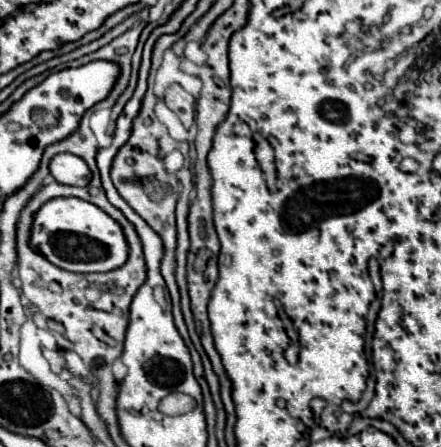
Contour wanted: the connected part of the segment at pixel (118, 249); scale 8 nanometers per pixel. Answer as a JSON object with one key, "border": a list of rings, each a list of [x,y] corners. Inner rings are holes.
{"border":[[[58,197],[42,205],[34,217],[30,245],[56,267],[74,273],[106,273],[128,261],[128,241],[118,221],[98,205],[76,197]]]}

